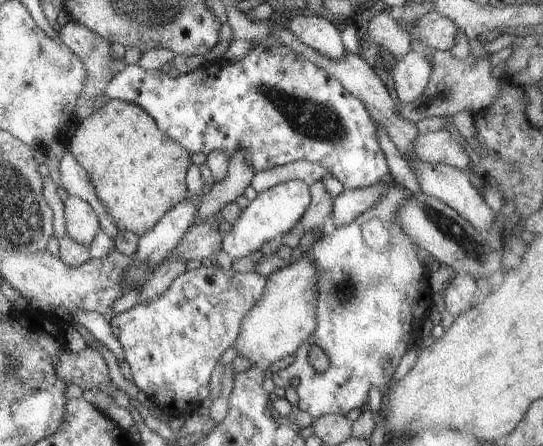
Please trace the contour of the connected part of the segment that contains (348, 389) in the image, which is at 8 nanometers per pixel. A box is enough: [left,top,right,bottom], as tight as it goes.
[272,179,429,419]

